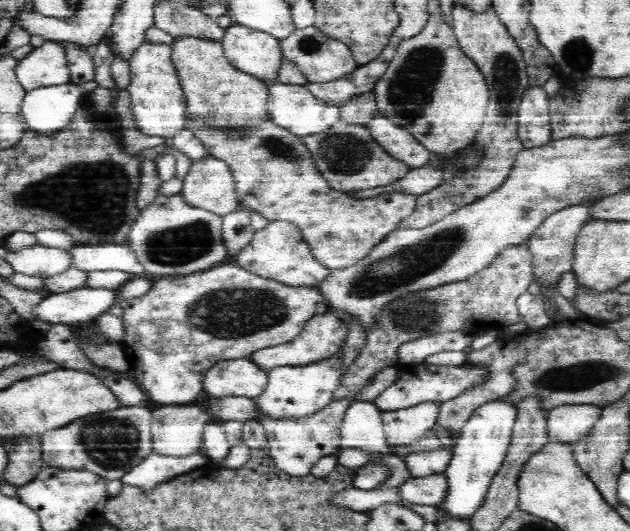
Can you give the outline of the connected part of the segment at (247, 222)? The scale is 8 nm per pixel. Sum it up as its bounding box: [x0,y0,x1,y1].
[220,210,255,255]

